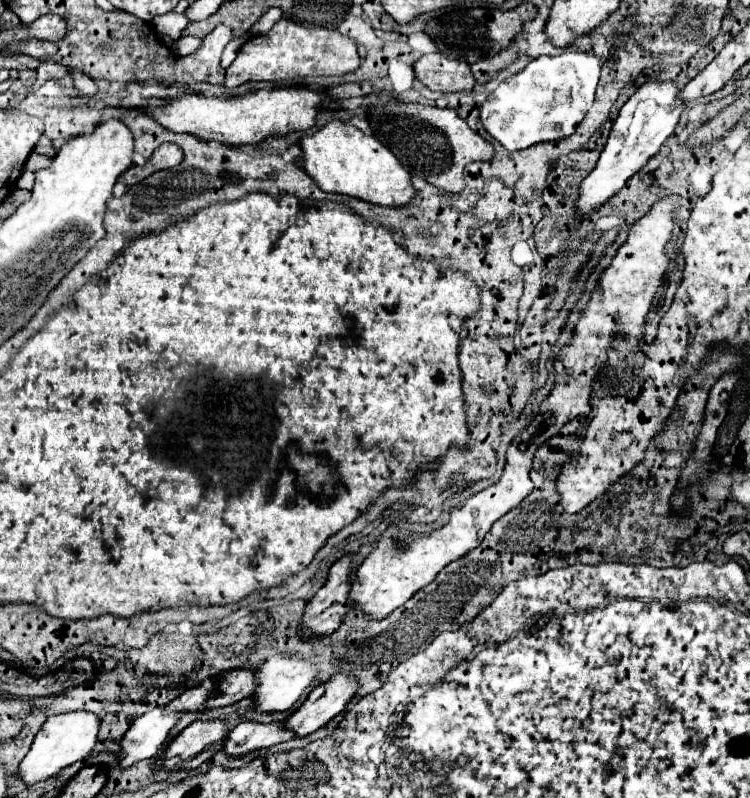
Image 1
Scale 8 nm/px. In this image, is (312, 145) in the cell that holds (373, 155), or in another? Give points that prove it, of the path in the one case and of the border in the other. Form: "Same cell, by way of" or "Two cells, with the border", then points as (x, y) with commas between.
Same cell, by way of (314, 155)

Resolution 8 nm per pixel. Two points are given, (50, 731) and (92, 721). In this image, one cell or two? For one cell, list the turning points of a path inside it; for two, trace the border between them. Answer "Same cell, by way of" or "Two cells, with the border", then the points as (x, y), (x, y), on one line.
Same cell, by way of (71, 729)

